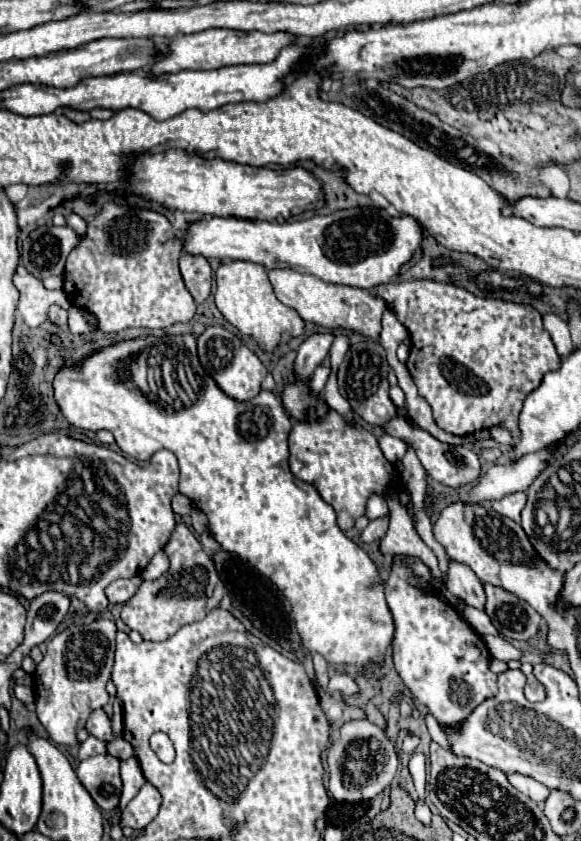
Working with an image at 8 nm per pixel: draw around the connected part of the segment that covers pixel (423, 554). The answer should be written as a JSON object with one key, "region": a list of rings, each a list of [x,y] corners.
{"region":[[[387,492],[385,496],[389,510],[391,510],[391,524],[389,530],[385,534],[385,538],[381,540],[381,552],[385,554],[405,554],[405,556],[413,556],[419,558],[425,566],[429,566],[431,576],[441,582],[441,568],[437,562],[435,552],[419,538],[413,518],[409,516],[407,508],[399,506],[397,492]]]}

